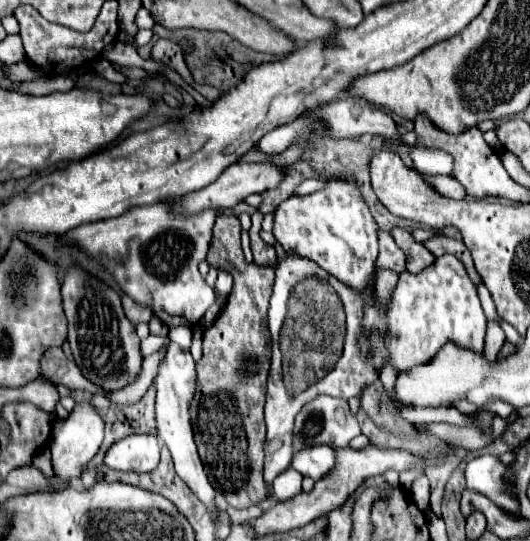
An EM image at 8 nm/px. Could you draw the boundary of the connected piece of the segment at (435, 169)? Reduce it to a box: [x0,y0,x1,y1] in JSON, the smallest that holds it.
[411,146,451,176]

